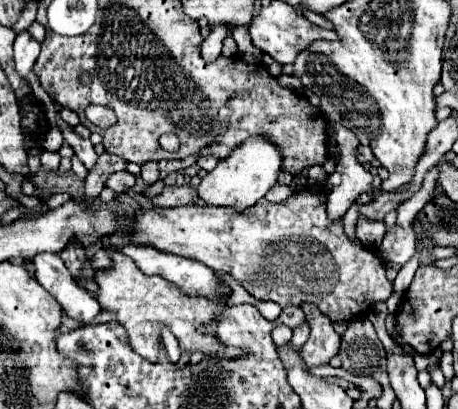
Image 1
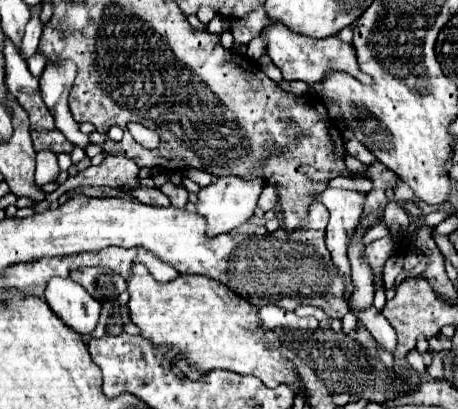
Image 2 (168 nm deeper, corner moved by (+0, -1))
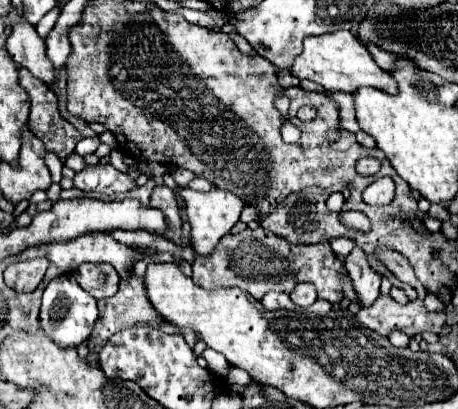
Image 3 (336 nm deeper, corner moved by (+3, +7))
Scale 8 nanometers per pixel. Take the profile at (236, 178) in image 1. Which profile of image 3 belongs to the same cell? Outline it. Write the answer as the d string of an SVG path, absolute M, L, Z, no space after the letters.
M183 188L179 192L185 200L187 206L187 220L191 224L191 246L197 254L201 256L211 256L211 252L215 250L215 244L219 244L219 240L231 232L231 228L237 224L239 214L243 210L243 202L233 196L231 192L213 188L211 192L195 192L189 188Z

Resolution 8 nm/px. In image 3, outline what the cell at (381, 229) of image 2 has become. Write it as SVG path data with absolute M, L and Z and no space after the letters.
M335 238L329 242L331 244L331 250L337 254L337 256L347 256L353 248L355 248L355 242L349 240L349 238Z

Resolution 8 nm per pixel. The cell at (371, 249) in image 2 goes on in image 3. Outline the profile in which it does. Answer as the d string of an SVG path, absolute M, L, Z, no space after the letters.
M355 246L353 252L345 258L345 268L351 276L351 282L355 284L355 292L359 292L359 302L361 306L371 306L379 292L379 284L381 284L381 274L377 274L369 262L367 262L367 254Z

